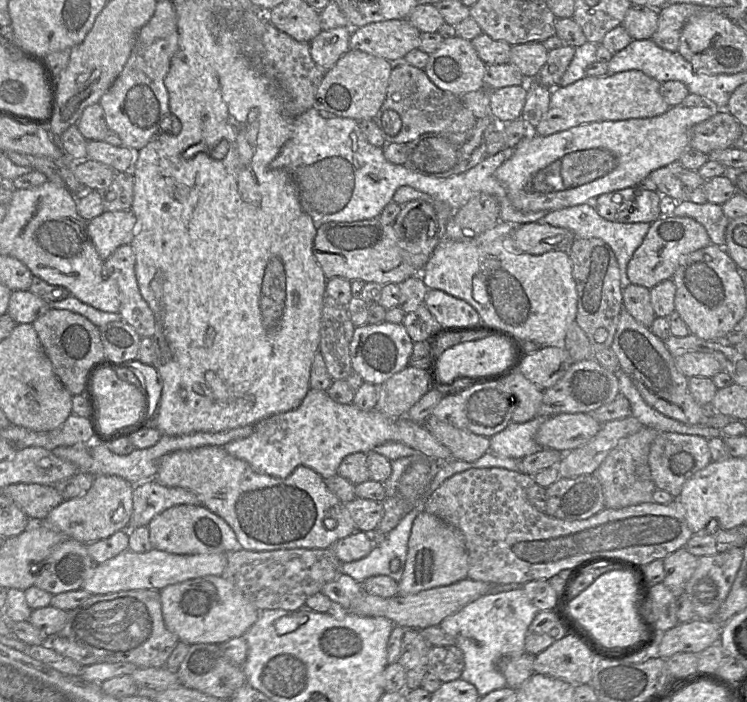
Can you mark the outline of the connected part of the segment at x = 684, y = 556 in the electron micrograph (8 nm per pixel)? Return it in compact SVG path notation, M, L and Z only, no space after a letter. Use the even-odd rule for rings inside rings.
M683 547L663 559L665 578L662 583L676 597L684 593L686 583L698 565L698 558Z

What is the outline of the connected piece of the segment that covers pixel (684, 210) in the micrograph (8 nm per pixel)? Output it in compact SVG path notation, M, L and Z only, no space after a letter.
M684 200L677 202L673 216L696 220L706 229L711 243L725 249L725 233L730 220L724 214L721 205L709 201L696 204Z

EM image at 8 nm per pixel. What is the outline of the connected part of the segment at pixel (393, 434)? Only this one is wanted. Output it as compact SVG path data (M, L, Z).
M309 389L302 403L294 410L278 413L253 425L253 432L245 438L227 443L223 448L233 457L244 460L255 471L275 478L286 478L296 467L306 466L323 479L337 475L341 461L350 454L367 453L386 442L401 442L416 450L423 458L435 462L452 460L450 450L441 444L422 424L417 424L405 416L389 417L376 409L363 411L352 403L340 404L333 401L326 391Z

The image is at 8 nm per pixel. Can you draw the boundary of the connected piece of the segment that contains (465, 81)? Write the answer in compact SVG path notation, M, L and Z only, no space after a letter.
M454 36L445 38L441 46L429 56L429 61L424 71L431 81L440 89L449 91L456 96L462 96L485 88L484 74L486 64L478 56L471 41Z

